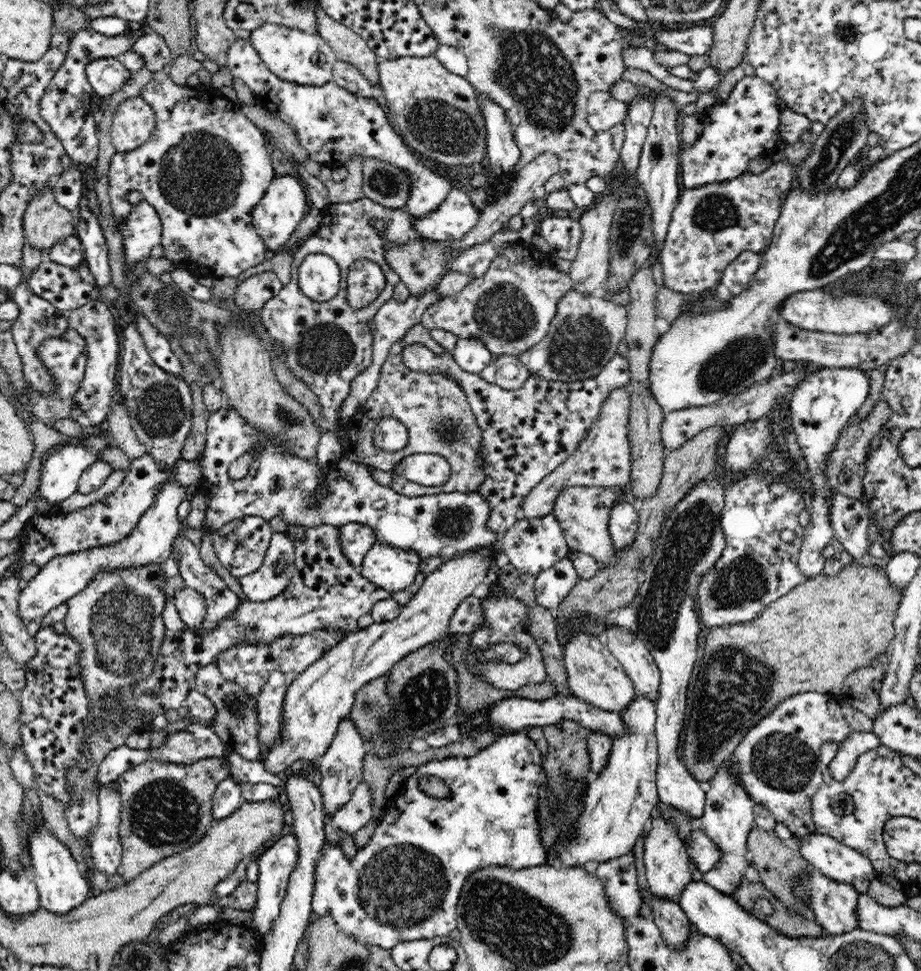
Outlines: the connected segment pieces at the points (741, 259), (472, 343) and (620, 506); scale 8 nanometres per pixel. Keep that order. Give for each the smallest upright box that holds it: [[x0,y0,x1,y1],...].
[[720,251,761,296],[452,338,492,375],[608,501,639,549]]

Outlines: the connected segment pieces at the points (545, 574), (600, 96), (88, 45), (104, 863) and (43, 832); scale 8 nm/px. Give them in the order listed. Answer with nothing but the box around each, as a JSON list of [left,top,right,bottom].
[[534,556,579,611],[587,92,628,133],[39,26,140,164],[90,782,122,877],[27,824,91,915]]

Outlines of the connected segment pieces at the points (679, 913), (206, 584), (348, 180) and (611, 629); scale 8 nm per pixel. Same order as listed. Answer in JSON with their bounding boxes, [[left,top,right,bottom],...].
[[652,895,692,950],[171,536,242,632],[327,156,364,203],[603,624,660,703]]

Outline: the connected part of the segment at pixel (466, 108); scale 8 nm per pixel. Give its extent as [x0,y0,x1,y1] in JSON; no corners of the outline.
[378,56,486,166]

